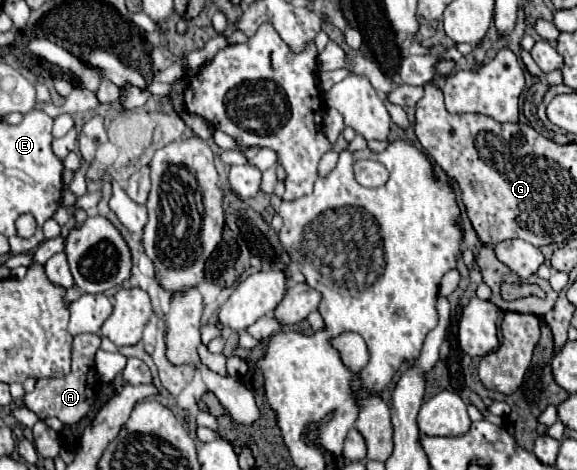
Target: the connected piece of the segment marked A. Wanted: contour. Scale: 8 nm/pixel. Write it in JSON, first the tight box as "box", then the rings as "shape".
{"box":[23,335,99,425],"shape":[[[75,335],[73,339],[73,371],[59,379],[39,379],[33,393],[23,395],[23,407],[33,411],[39,419],[57,417],[65,425],[81,421],[93,405],[95,393],[99,389],[99,379],[95,373],[95,351],[99,349],[99,335]]]}

